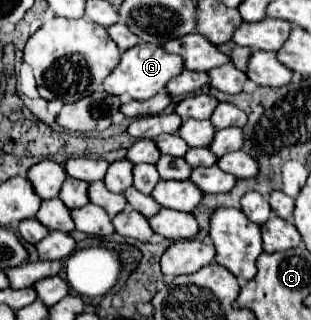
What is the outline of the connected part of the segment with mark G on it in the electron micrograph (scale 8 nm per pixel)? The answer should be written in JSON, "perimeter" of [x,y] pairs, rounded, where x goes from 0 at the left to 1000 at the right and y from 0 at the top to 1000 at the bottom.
{"perimeter":[[[450,131],[392,169],[386,200],[360,219],[360,231],[334,250],[328,269],[347,294],[373,294],[373,300],[418,294],[431,313],[476,313],[476,306],[502,300],[508,288],[534,281],[534,263],[559,238],[572,238],[585,219],[592,219],[592,200],[585,200],[579,175],[534,163],[514,138]]]}

